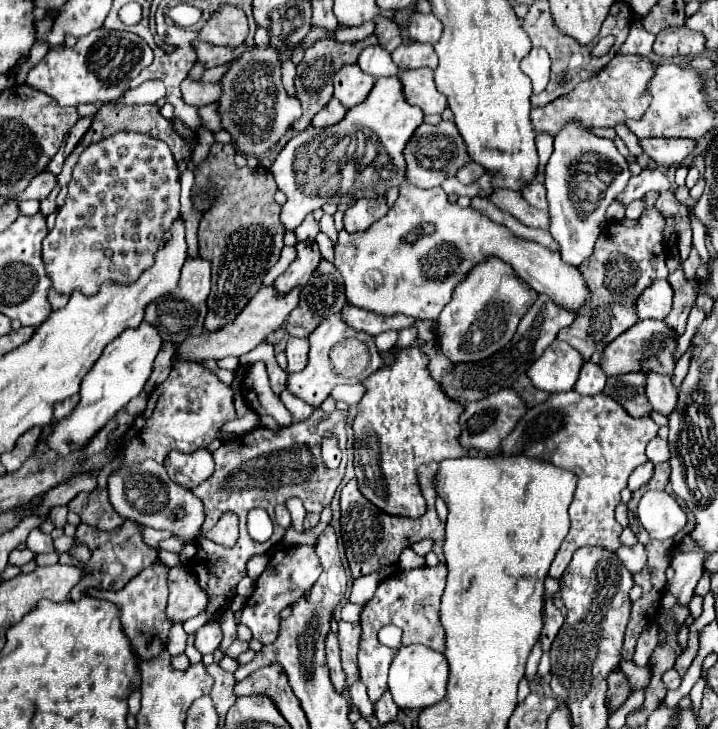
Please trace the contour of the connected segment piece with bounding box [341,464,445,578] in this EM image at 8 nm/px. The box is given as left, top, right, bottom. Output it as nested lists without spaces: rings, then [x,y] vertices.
[[[425,464],[419,468],[419,482],[421,482],[421,492],[427,500],[427,512],[423,514],[423,518],[417,518],[417,520],[391,518],[389,514],[375,510],[375,506],[371,506],[371,502],[367,502],[363,494],[359,494],[355,480],[349,480],[343,486],[341,490],[341,538],[345,544],[345,556],[347,556],[347,562],[351,564],[353,578],[371,574],[383,566],[397,564],[399,554],[423,538],[431,538],[433,542],[443,542],[445,522],[441,522],[435,512],[437,492],[433,488],[433,480],[437,476],[437,470],[439,470],[439,464]]]

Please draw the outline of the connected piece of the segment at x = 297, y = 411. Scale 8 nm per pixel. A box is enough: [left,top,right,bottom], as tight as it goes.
[281,390,313,422]

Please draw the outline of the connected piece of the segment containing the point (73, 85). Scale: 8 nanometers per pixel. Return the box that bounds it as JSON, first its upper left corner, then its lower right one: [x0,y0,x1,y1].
[27,28,153,106]

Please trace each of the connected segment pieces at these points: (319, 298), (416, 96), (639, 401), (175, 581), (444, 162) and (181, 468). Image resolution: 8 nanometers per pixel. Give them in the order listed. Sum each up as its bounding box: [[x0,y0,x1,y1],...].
[[287,258,347,336],[399,68,447,114],[603,372,651,418],[167,566,207,622],[405,120,471,188],[165,450,215,488]]

